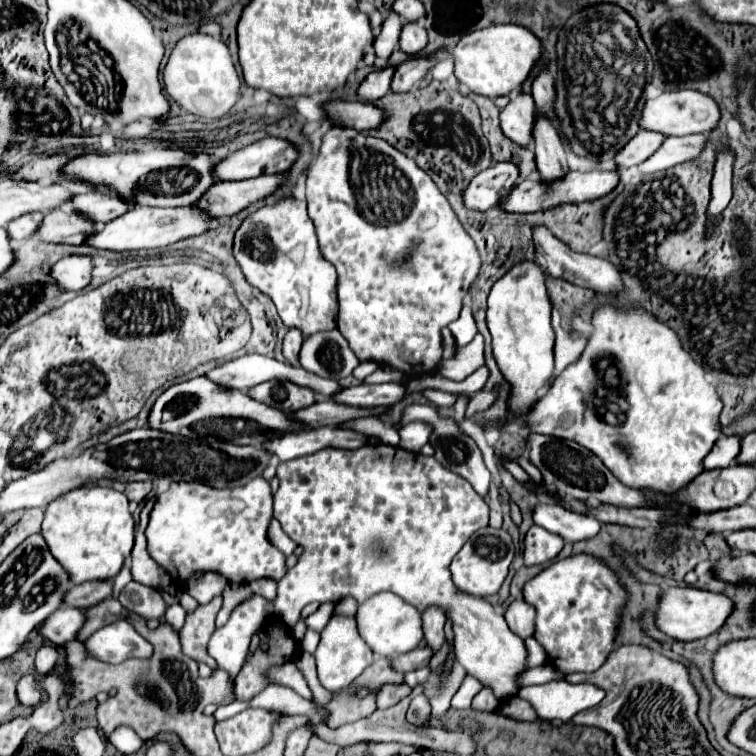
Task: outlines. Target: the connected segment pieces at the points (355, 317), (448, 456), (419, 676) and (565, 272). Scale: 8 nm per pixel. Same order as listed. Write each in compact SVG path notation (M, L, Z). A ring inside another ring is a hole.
M334 126L322 138L320 152L318 152L316 160L310 164L308 178L306 178L306 200L308 200L308 216L312 218L312 222L316 226L322 254L336 266L336 272L338 272L338 304L340 304L338 330L350 342L352 352L356 352L360 362L372 360L380 366L390 366L404 374L434 372L442 360L442 328L458 318L460 308L462 308L462 298L466 296L470 284L476 280L476 274L480 272L480 256L478 256L476 244L464 232L460 220L456 218L456 214L450 208L444 194L436 188L432 178L422 168L418 168L414 164L414 160L408 160L408 156L400 154L386 140L366 136L364 132L356 132L350 128Z
M408 404L408 406L404 408L404 412L402 412L400 422L412 422L412 420L424 420L424 422L430 422L430 424L434 426L434 432L432 432L432 438L430 438L430 444L432 444L434 448L438 448L434 458L436 458L440 464L444 464L448 470L452 470L452 472L464 476L464 478L472 484L472 488L474 488L480 496L484 496L484 494L488 492L490 472L488 472L488 468L486 468L486 464L484 464L482 452L480 452L480 448L476 446L476 442L474 442L470 436L462 434L462 432L458 430L458 426L454 424L452 418L442 418L442 416L438 416L432 404Z
M454 660L450 672L442 674L442 678L440 678L440 668L432 670L430 666L426 666L426 668L408 672L406 674L406 684L410 688L422 686L422 694L428 698L432 714L434 716L444 716L446 710L450 708L450 700L456 694L456 690L460 688L464 676L466 676L466 672Z
M544 226L536 228L534 242L536 242L536 258L540 260L540 264L544 266L548 276L568 280L568 282L572 282L576 286L584 286L584 288L590 288L594 292L602 292L606 296L614 296L614 294L622 292L620 272L608 260L590 256L590 254L572 252L564 242L560 242L556 236L552 236L552 232L548 232L548 228L544 228Z

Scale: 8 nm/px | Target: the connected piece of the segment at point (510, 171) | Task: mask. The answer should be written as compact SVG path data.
M508 162L494 164L484 172L476 174L464 188L462 192L464 206L468 206L468 210L478 210L478 212L496 208L500 198L514 188L516 180L518 180L516 164Z

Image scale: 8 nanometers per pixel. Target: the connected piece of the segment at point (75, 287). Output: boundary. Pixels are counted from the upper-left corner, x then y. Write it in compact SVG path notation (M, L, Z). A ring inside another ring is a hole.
M66 256L52 266L52 280L66 292L80 292L90 282L90 256Z

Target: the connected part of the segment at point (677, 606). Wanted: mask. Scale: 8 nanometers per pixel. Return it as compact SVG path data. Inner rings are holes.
M694 586L686 588L668 588L662 592L660 602L656 606L656 624L662 632L676 640L698 640L706 638L712 632L718 632L718 628L724 624L724 620L732 614L734 602L728 596L698 590Z

